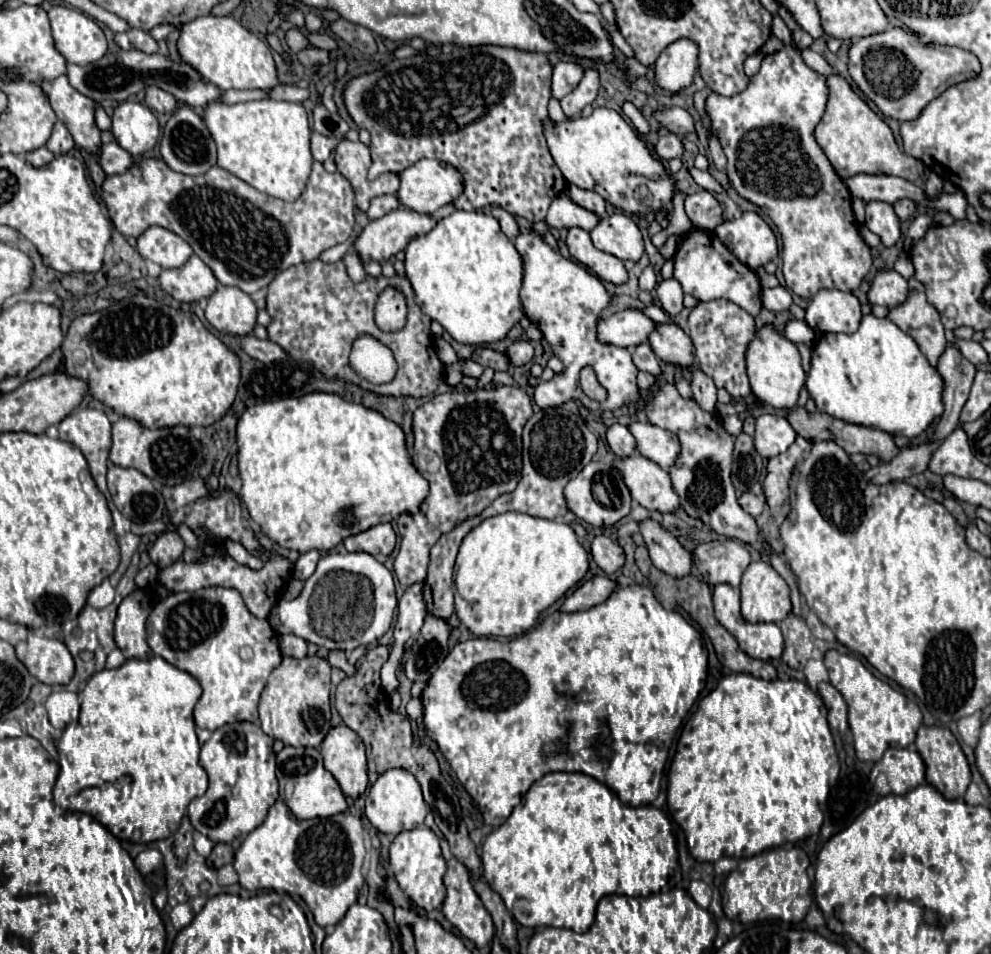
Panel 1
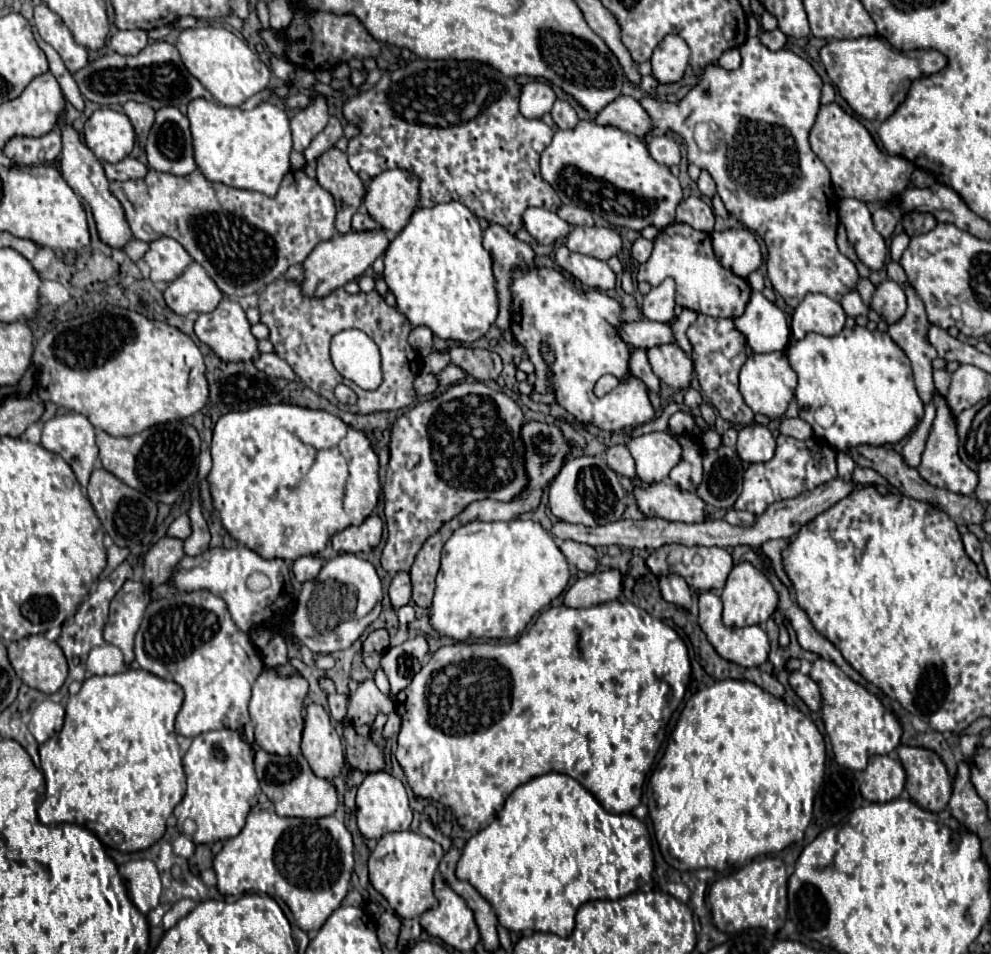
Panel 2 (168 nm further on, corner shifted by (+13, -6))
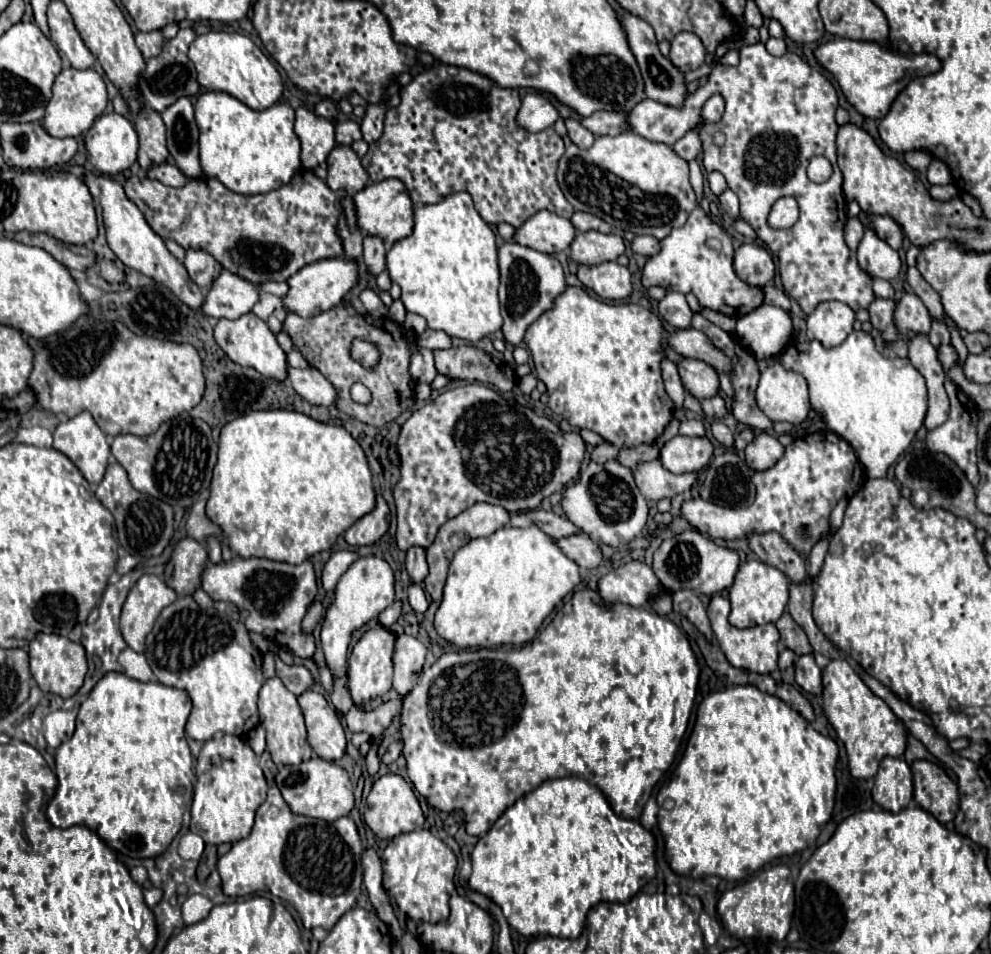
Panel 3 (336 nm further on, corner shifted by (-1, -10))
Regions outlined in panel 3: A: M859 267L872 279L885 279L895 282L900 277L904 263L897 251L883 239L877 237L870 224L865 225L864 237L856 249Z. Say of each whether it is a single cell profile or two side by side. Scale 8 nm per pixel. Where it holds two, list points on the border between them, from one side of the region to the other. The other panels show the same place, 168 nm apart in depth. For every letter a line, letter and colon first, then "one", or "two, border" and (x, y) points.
A: one

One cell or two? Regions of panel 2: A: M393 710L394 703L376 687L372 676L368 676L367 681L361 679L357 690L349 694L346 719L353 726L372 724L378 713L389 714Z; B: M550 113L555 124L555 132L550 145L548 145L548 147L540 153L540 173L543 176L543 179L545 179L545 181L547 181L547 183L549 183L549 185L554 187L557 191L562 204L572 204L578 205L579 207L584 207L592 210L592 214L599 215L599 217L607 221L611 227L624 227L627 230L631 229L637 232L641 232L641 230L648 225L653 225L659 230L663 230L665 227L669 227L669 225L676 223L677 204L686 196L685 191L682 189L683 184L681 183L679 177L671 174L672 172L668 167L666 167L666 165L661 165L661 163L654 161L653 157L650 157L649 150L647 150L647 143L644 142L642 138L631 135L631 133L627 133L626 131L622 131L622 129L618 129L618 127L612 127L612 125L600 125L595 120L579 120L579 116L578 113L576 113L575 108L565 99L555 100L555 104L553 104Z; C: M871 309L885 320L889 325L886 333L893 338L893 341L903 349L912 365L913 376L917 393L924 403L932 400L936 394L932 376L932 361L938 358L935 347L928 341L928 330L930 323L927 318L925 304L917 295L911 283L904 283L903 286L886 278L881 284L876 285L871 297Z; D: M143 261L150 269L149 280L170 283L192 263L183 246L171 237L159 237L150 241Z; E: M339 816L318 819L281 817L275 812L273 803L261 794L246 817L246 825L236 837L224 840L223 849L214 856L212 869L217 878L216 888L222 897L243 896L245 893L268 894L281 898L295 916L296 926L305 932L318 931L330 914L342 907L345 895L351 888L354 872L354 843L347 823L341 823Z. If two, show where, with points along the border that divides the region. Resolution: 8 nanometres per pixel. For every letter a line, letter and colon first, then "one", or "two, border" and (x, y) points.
A: one
B: two, border (580, 120), (572, 128), (555, 129)
C: two, border (902, 286), (906, 309), (896, 321), (889, 324)
D: one
E: one

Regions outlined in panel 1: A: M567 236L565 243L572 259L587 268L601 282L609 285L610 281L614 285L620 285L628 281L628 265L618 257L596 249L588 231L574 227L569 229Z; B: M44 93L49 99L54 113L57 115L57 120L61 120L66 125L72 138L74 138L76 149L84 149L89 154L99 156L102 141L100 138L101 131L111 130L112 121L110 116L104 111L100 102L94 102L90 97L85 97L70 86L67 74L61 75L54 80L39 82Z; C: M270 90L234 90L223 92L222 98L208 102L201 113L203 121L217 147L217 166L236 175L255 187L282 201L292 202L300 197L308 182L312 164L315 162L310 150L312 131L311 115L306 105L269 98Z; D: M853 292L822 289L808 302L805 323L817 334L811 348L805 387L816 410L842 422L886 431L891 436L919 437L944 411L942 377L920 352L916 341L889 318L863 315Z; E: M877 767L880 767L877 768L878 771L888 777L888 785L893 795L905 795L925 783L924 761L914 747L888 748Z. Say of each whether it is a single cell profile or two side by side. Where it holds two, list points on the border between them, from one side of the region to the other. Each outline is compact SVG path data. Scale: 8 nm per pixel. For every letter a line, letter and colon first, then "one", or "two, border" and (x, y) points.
A: one
B: two, border (95, 102), (93, 106), (94, 122), (101, 130)
C: two, border (268, 98), (233, 103), (218, 100)
D: two, border (863, 315), (859, 320), (857, 329), (850, 334), (844, 332), (824, 332), (818, 335)
E: one

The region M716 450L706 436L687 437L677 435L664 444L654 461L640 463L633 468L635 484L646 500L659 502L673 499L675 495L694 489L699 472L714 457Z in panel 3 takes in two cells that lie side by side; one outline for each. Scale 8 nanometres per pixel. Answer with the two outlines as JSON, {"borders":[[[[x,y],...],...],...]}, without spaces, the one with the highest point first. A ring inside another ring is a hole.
{"borders":[[[[677,435],[660,450],[663,467],[674,475],[700,472],[714,457],[716,450],[706,436]]],[[[660,458],[633,468],[635,484],[646,500],[659,502],[694,489],[698,472],[674,475],[663,467]]]]}

